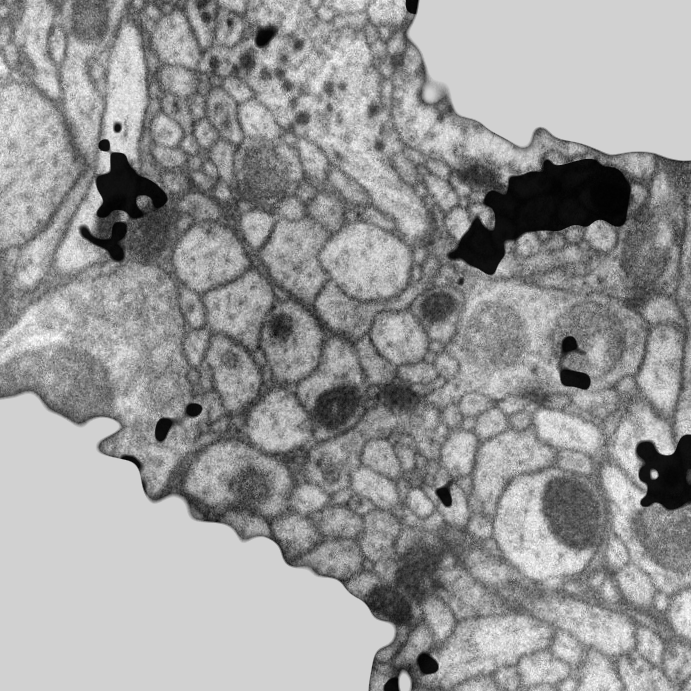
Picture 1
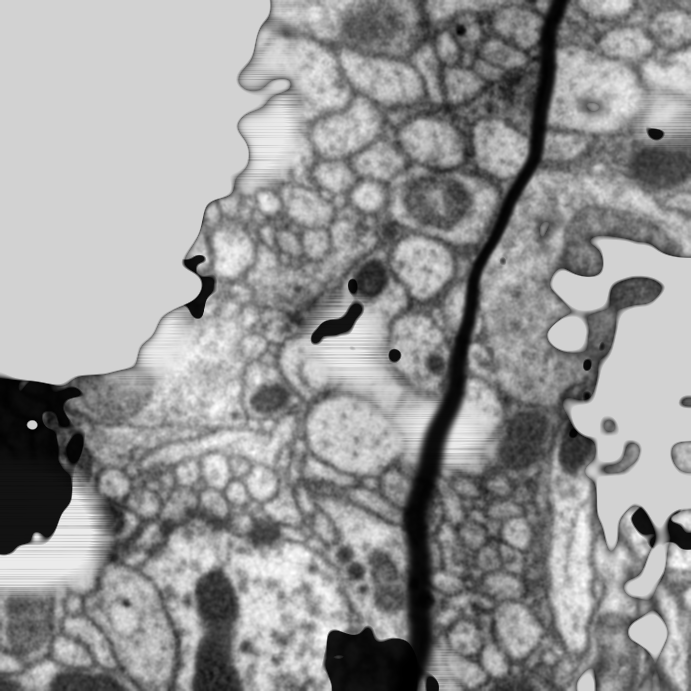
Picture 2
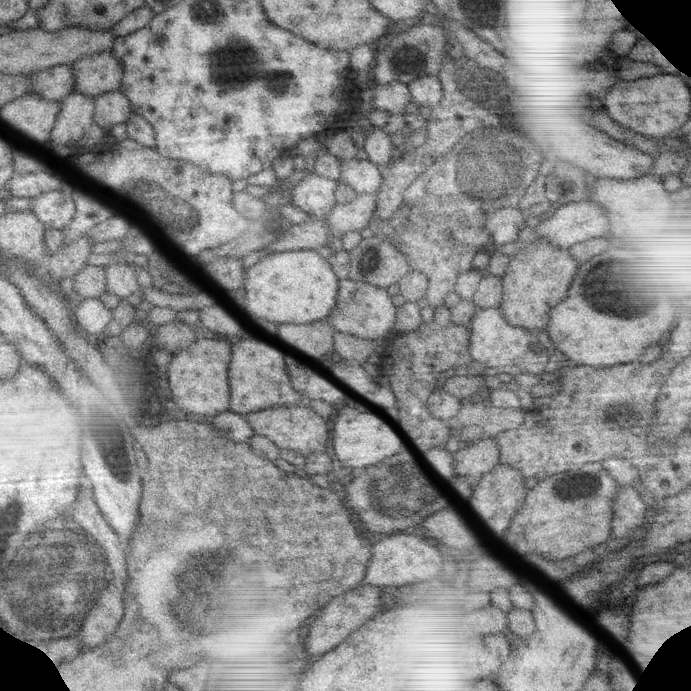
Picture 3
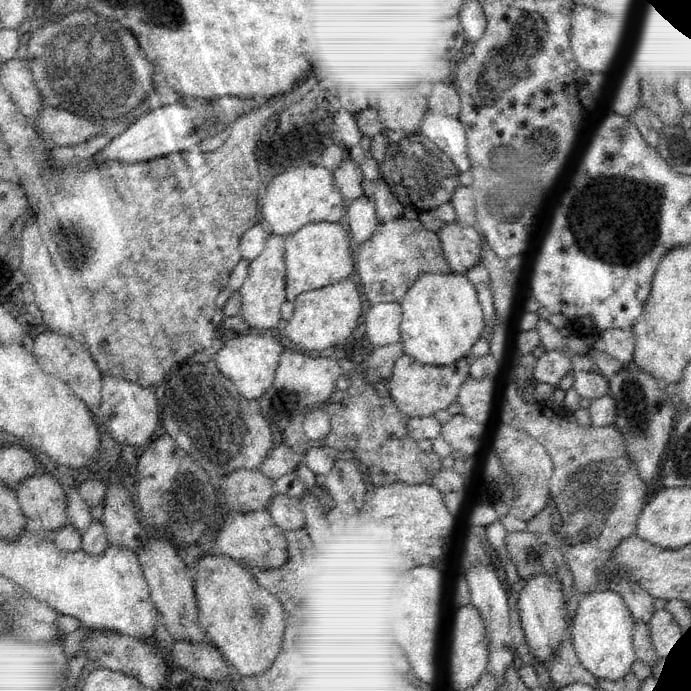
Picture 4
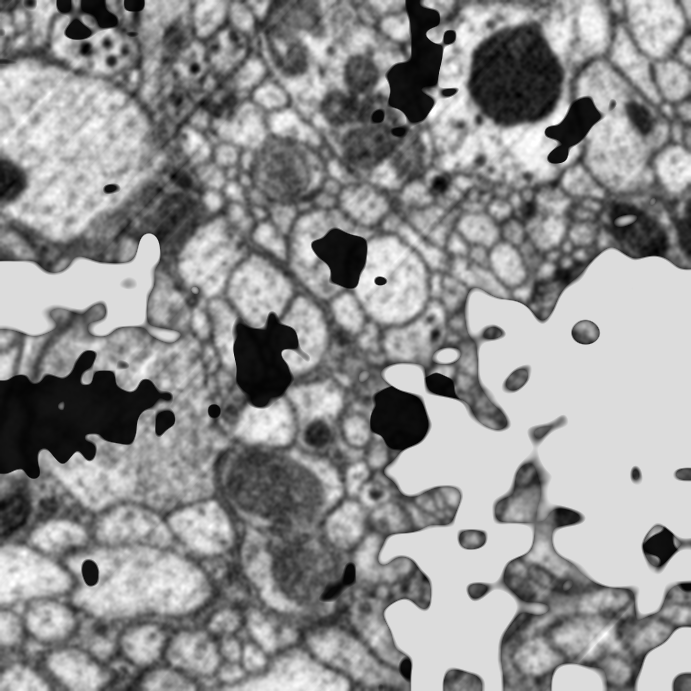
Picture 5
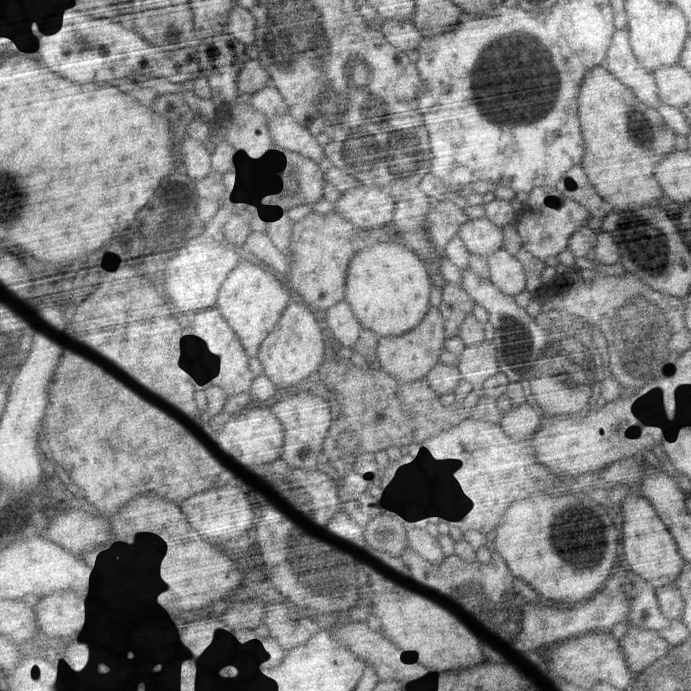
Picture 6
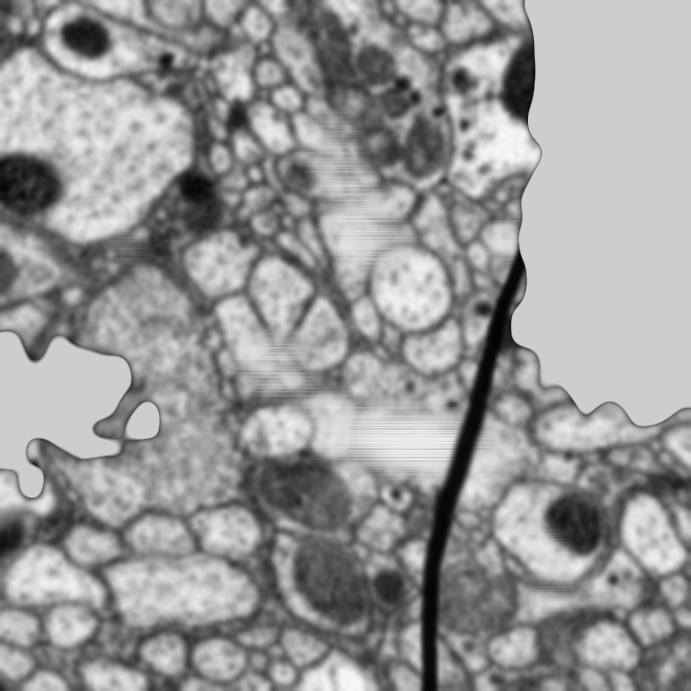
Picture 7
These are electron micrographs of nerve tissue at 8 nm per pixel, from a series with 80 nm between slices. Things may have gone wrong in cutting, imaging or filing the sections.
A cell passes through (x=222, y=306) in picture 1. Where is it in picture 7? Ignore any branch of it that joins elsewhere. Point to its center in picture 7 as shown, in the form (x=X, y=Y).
(x=282, y=290)

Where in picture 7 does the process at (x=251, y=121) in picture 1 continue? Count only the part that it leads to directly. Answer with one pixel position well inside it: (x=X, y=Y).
(x=312, y=135)

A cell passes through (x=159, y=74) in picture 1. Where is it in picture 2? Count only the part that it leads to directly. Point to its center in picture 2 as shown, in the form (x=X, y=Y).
(x=501, y=586)

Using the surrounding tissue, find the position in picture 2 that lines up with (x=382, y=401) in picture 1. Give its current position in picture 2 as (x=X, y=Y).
(x=320, y=298)

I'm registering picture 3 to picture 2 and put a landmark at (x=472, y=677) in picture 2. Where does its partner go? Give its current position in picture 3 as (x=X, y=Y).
(x=20, y=182)

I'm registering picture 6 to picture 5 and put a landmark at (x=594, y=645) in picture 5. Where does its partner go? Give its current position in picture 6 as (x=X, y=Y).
(x=580, y=664)

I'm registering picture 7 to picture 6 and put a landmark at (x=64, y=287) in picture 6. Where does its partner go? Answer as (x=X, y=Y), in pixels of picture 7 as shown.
(x=83, y=269)

